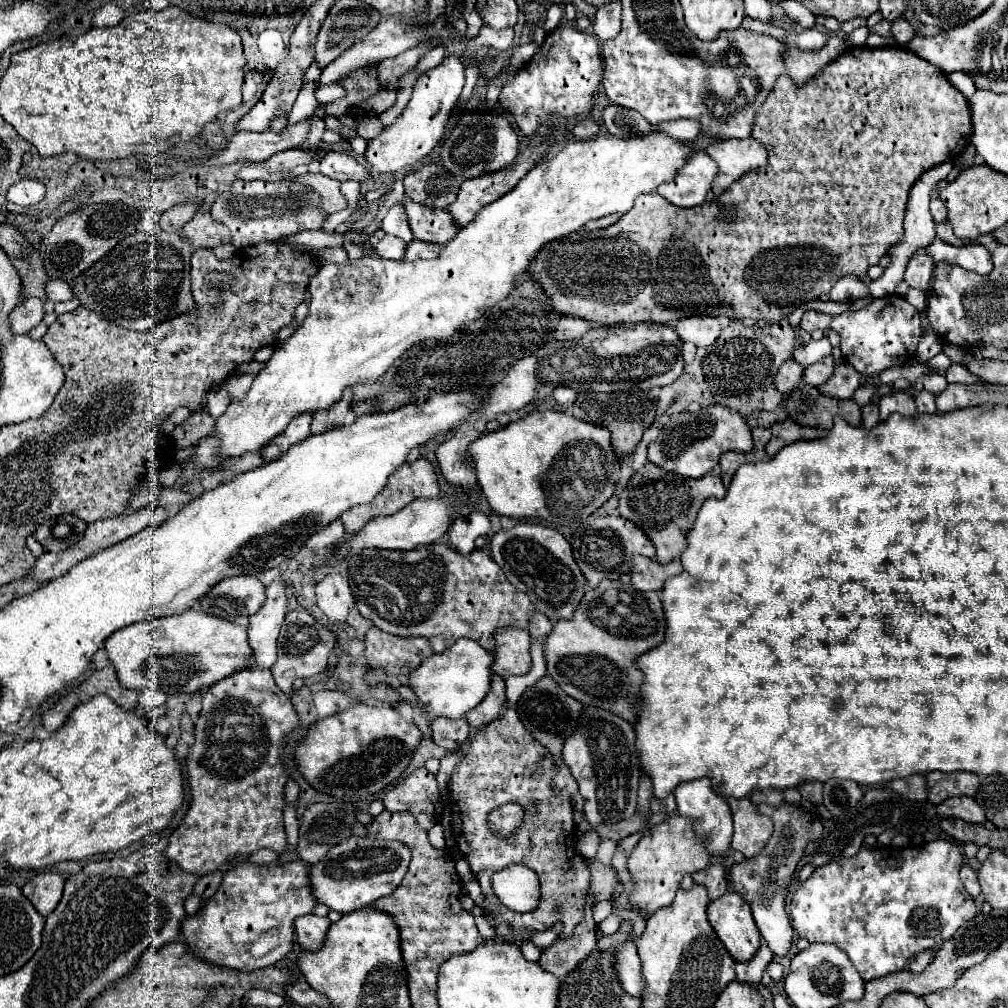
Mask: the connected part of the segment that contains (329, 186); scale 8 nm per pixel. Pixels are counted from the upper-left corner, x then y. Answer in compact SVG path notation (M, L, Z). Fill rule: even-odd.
M306 173L306 175L298 175L298 177L284 177L286 181L298 181L306 187L310 187L312 191L316 191L320 195L320 213L324 215L332 215L338 211L344 211L348 207L348 201L344 199L342 191L340 191L340 181L334 181L330 177L324 177L320 173Z

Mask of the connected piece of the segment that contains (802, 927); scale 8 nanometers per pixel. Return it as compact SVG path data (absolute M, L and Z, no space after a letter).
M944 839L904 849L862 847L854 857L816 867L816 871L798 885L790 905L792 927L810 943L832 943L842 949L864 981L896 973L904 969L920 951L938 949L964 923L976 917L976 901L968 895L968 891L964 891L964 885L958 877L960 865L960 847L954 841Z

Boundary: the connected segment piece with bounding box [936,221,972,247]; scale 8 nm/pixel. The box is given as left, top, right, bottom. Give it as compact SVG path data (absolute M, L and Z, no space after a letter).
M942 221L942 223L936 225L936 235L938 235L944 243L950 243L950 245L954 245L954 247L962 247L962 245L972 243L972 241L962 241L962 239L958 239L958 237L954 235L952 225L950 225L948 221Z

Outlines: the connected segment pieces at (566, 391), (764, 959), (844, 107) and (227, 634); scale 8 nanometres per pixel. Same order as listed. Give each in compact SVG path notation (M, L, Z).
M556 387L552 395L564 407L570 407L574 403L574 399L576 399L576 391L572 387Z
M762 943L762 947L756 951L756 955L750 961L736 963L736 979L760 985L760 979L762 979L762 975L772 959L774 959L772 951L768 951L768 945Z
M850 47L840 55L836 61L824 67L820 75L804 83L802 87L794 85L794 81L788 75L780 75L772 93L768 95L766 103L762 105L760 113L756 115L752 137L756 137L768 153L768 165L760 171L754 171L750 175L744 175L740 181L736 181L724 195L716 197L714 201L706 201L700 207L684 209L668 203L658 193L646 193L640 195L634 203L634 207L622 215L614 225L606 229L594 229L594 231L576 231L564 239L552 241L546 245L540 255L530 265L530 271L534 279L542 285L542 289L552 297L552 305L556 311L564 315L582 317L600 325L616 325L616 323L668 323L682 317L692 315L726 315L730 319L754 319L754 321L766 321L766 323L778 323L782 317L788 317L796 309L804 307L808 301L818 299L820 295L830 293L832 285L844 277L844 275L856 275L866 277L868 267L878 265L880 259L886 255L886 251L896 245L904 237L904 211L908 203L910 189L914 181L928 169L956 159L962 149L968 145L968 139L972 135L972 119L970 119L970 107L964 95L956 91L946 75L914 55L908 49L902 47Z
M188 609L168 619L128 625L110 635L104 649L116 667L120 683L128 689L144 691L146 687L154 687L168 695L196 693L202 691L202 687L212 687L220 679L248 667L252 647L246 631L244 625Z

